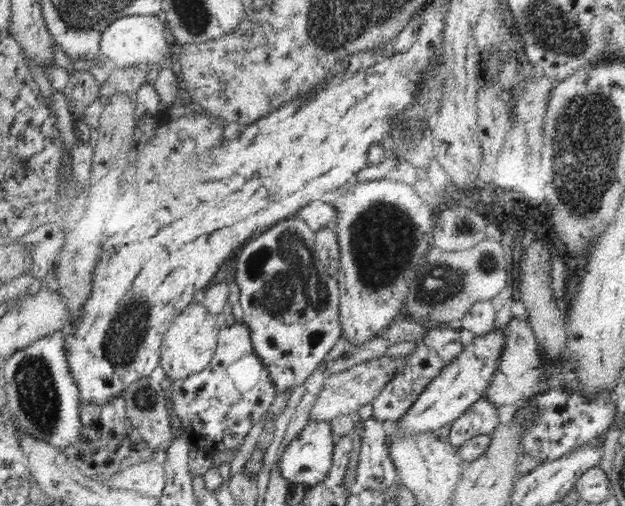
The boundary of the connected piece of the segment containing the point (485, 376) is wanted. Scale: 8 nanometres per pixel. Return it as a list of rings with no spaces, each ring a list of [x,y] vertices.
[[[507,309],[502,320],[489,333],[467,336],[461,353],[445,366],[425,387],[413,405],[400,418],[400,431],[408,433],[435,432],[445,425],[452,425],[471,405],[484,396],[498,368],[500,355],[506,342],[507,322],[514,316],[514,309]]]

